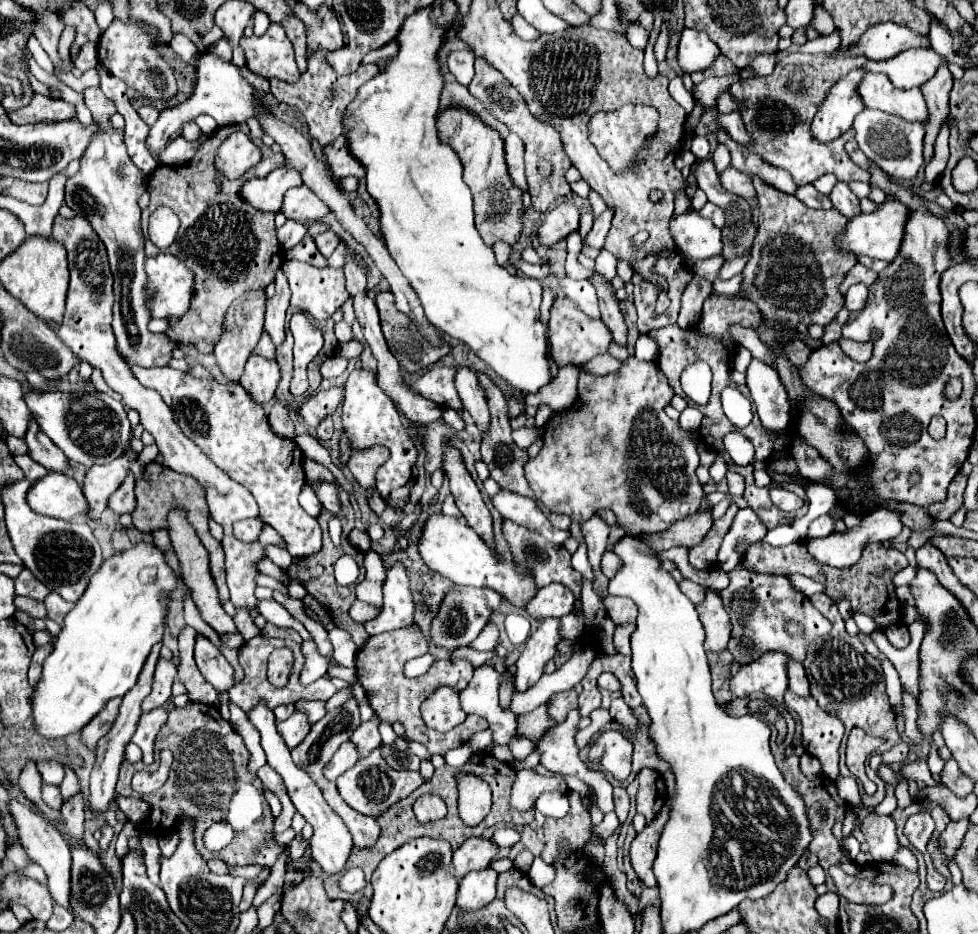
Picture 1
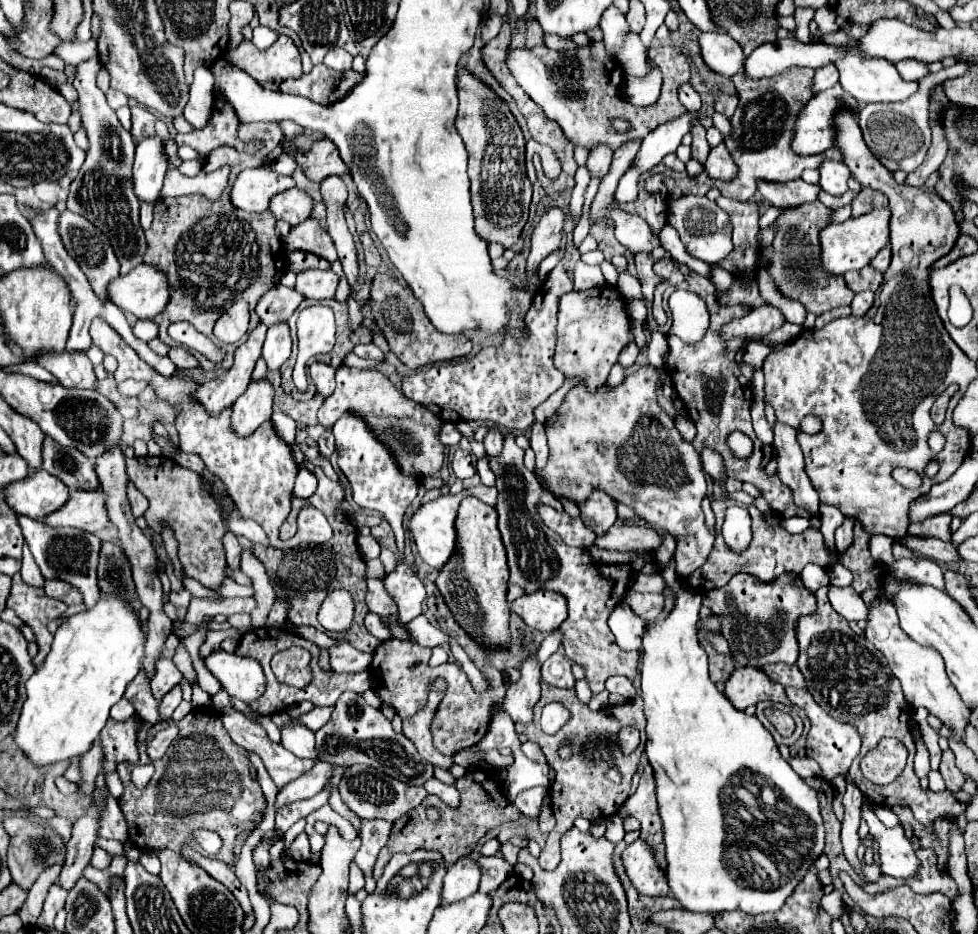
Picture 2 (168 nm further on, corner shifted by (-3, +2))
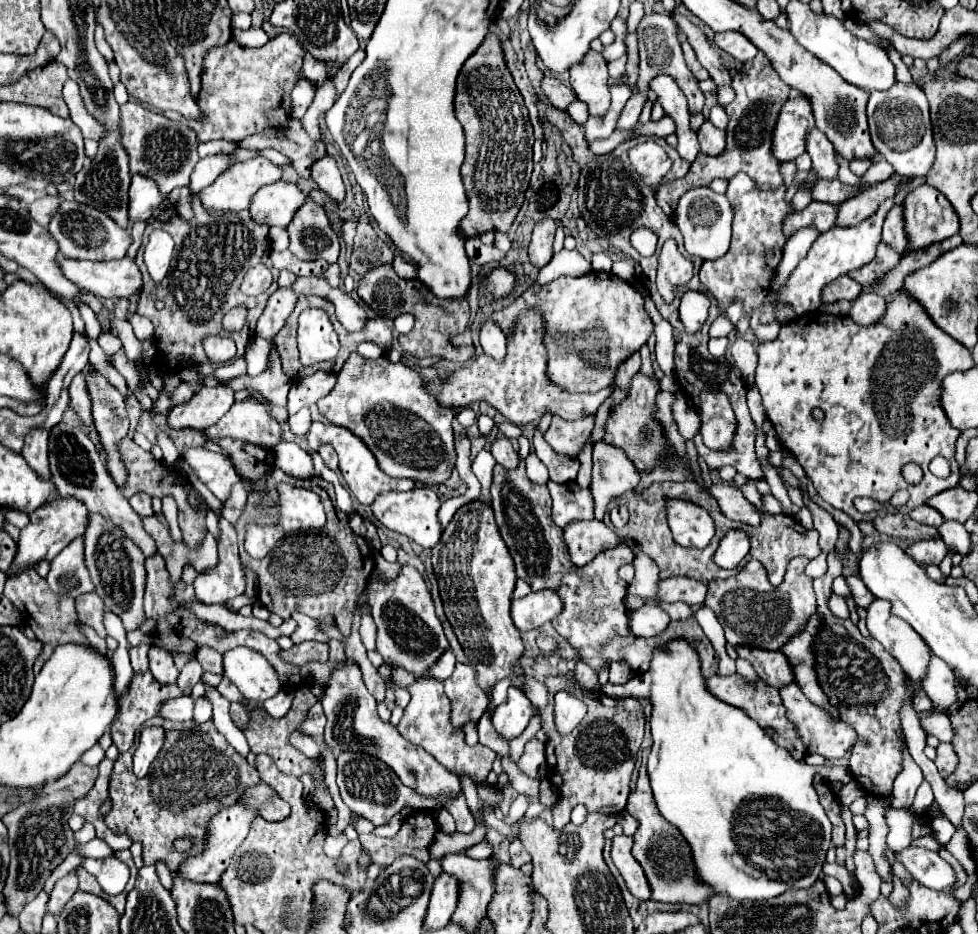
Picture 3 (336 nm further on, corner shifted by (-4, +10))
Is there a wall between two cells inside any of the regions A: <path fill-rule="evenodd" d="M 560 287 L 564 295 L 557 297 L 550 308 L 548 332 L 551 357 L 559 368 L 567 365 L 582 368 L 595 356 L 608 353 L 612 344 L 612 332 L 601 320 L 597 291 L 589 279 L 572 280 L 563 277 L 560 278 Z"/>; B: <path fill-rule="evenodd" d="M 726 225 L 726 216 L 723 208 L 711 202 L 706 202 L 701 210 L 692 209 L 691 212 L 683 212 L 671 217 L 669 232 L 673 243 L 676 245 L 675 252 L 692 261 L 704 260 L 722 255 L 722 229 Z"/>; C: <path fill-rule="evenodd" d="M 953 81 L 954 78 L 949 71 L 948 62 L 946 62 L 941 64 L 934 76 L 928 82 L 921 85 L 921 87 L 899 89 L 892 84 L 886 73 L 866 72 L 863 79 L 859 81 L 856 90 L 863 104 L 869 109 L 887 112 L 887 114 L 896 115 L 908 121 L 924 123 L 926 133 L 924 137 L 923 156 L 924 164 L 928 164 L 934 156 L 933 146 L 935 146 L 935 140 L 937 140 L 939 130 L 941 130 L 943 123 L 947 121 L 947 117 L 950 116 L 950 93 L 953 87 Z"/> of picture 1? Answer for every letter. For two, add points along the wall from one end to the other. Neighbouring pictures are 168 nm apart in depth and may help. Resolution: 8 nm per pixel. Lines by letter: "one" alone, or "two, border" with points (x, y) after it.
A: two, border (564, 295), (569, 297), (588, 315), (600, 319)
B: two, border (699, 211), (710, 219), (721, 229)
C: two, border (920, 87), (927, 113), (924, 122)

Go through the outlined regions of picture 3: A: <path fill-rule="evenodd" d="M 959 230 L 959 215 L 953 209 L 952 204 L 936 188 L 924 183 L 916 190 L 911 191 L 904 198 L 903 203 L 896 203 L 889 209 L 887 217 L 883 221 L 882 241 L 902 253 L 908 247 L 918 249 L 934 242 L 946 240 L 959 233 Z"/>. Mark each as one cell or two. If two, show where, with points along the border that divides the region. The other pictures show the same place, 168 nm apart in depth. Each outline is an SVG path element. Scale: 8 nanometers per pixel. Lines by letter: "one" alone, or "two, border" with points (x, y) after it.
A: two, border (902, 203), (905, 231), (909, 236), (908, 246)

